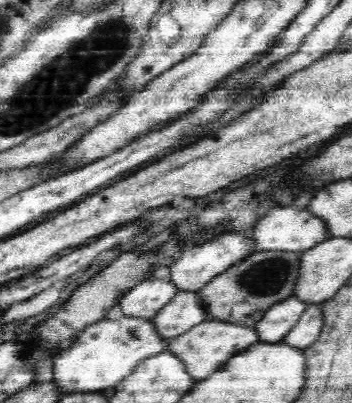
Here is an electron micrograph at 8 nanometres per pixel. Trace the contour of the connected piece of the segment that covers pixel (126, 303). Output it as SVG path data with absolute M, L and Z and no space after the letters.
M165 275L129 289L119 299L119 306L126 318L151 320L178 292L177 287L170 282L170 277Z

